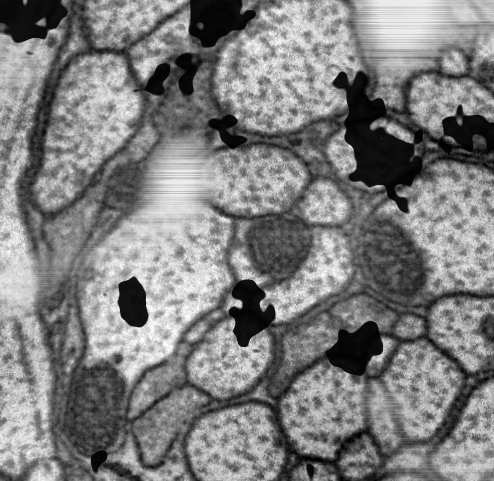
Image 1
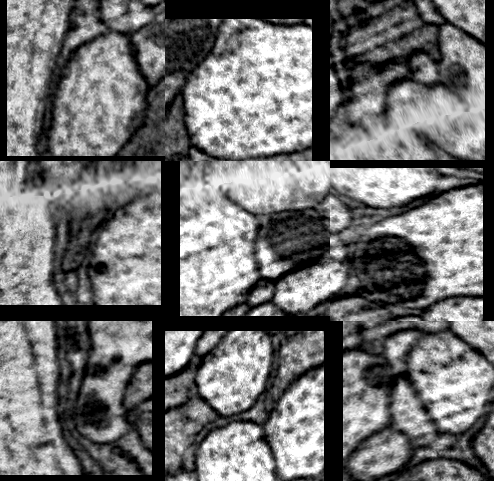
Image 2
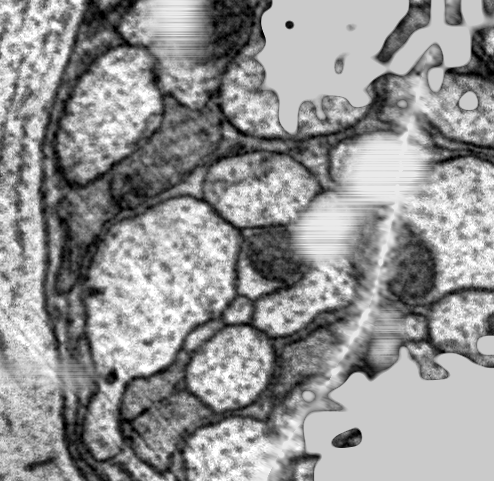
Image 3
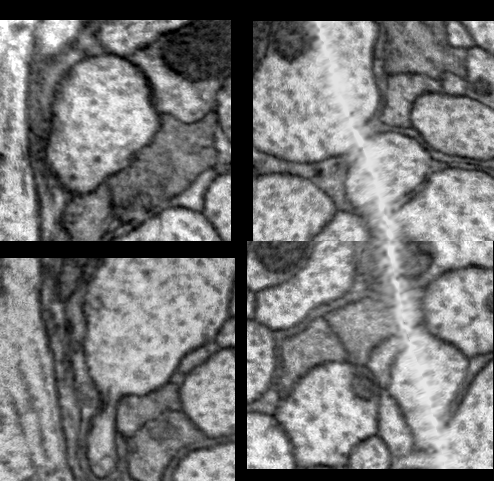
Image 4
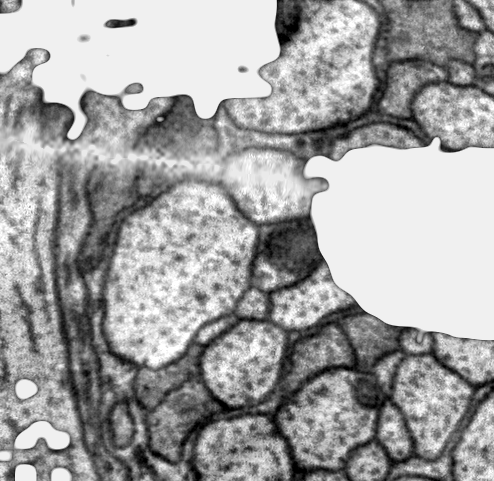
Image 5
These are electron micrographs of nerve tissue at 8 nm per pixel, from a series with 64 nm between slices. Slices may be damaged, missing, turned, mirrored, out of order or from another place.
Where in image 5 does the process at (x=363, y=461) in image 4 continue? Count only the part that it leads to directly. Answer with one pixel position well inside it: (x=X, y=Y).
(x=370, y=467)

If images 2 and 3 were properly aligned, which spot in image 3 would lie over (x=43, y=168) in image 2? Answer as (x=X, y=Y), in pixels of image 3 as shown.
(x=54, y=180)

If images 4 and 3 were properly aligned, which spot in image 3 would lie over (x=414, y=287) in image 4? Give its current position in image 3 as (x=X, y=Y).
(x=422, y=306)

